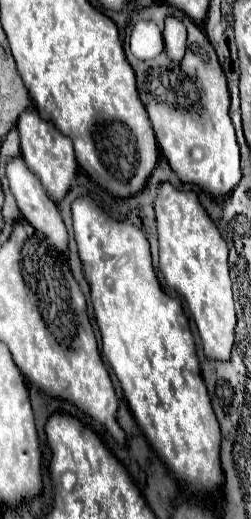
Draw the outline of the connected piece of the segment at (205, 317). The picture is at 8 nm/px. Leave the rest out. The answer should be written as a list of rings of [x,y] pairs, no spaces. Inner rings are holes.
[[[163,182],[155,200],[155,212],[159,234],[159,270],[163,272],[169,288],[177,290],[185,298],[201,334],[205,356],[225,362],[231,358],[235,330],[227,242],[199,204],[195,192],[183,192],[173,184]]]

